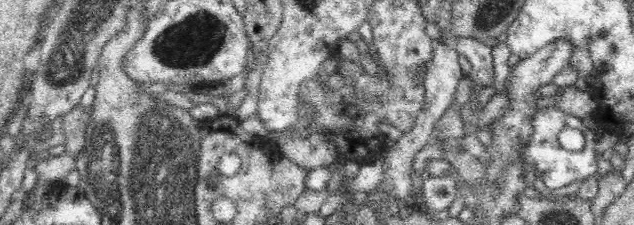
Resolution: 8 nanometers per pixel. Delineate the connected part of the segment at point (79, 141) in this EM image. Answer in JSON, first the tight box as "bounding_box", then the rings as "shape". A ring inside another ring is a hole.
{"bounding_box":[59,108,91,158],"shape":[[[76,108],[72,112],[69,112],[61,121],[59,127],[61,132],[66,136],[66,152],[72,157],[76,158],[78,153],[84,150],[86,147],[85,139],[85,127],[91,119],[91,109]]]}

